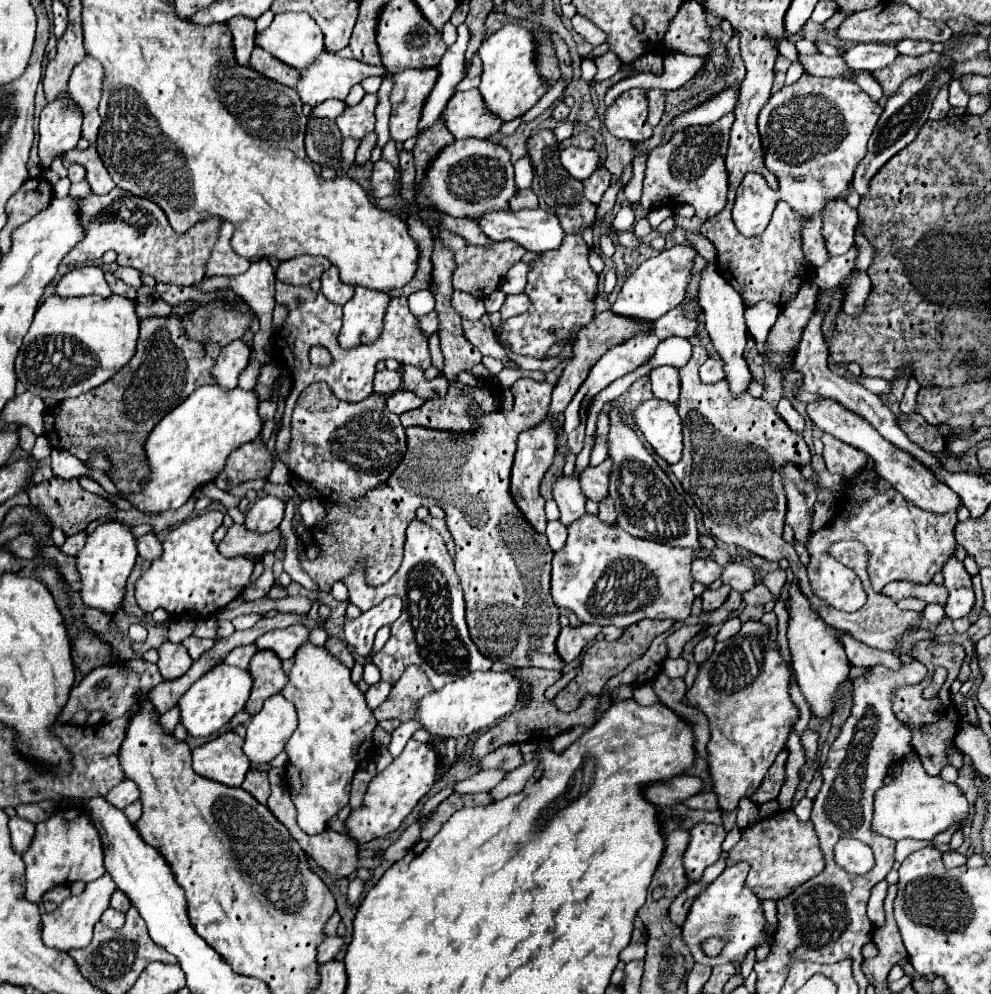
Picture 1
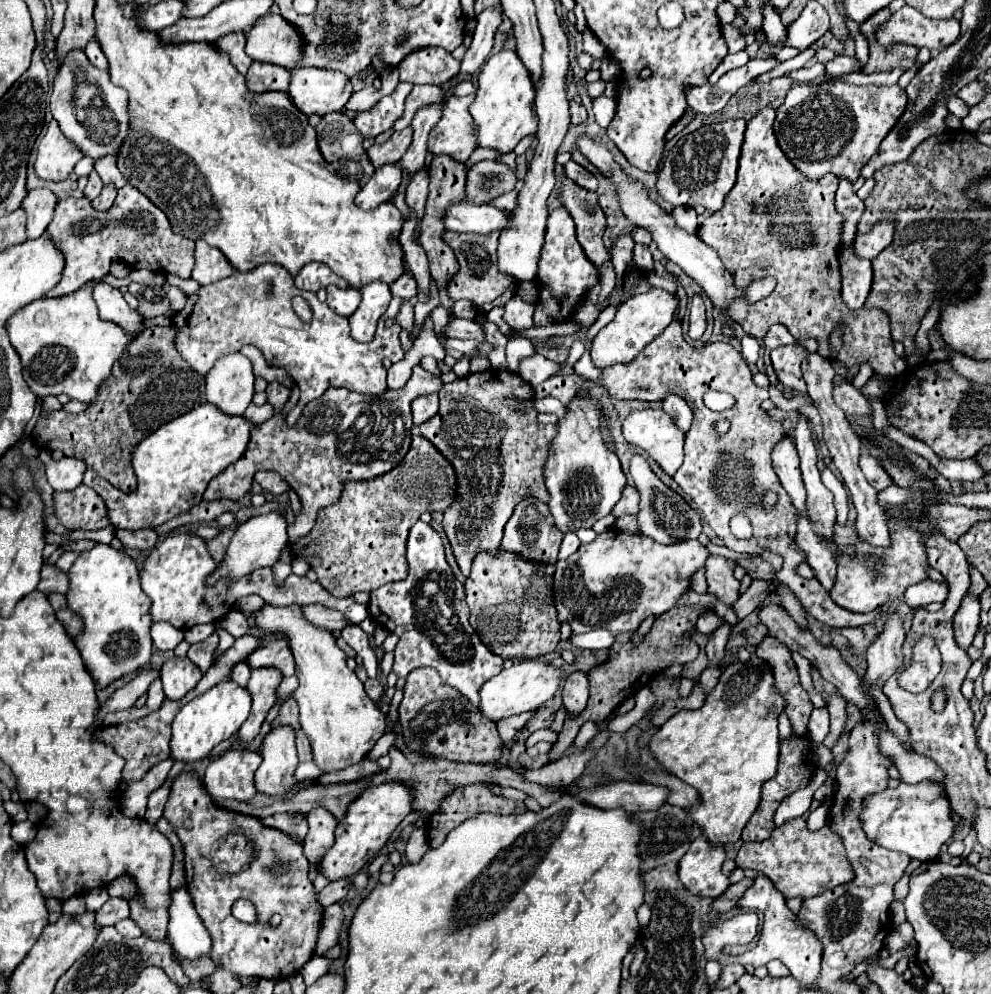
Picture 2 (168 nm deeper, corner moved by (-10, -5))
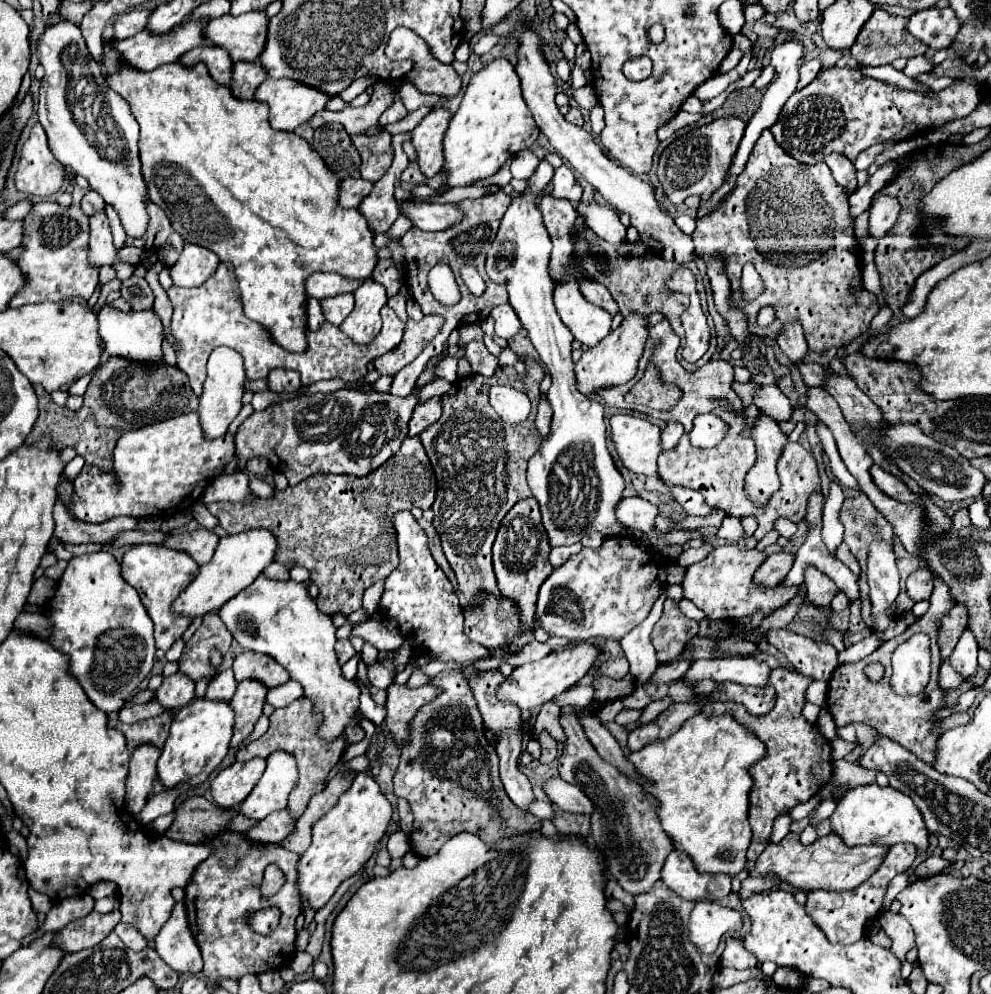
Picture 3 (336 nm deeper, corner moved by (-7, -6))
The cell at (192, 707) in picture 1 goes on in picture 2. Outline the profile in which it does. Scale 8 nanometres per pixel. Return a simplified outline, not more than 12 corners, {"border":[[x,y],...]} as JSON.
{"border":[[230,680],[188,702],[172,722],[170,756],[186,764],[232,738],[250,714]]}

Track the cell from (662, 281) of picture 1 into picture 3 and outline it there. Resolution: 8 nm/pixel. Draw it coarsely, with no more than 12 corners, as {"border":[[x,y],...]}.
{"border":[[641,313],[589,347],[575,363],[583,395],[623,385],[649,339]]}

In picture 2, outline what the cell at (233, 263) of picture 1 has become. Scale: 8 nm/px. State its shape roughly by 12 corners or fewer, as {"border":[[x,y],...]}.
{"border":[[196,242],[192,280],[202,286],[234,274],[218,248]]}

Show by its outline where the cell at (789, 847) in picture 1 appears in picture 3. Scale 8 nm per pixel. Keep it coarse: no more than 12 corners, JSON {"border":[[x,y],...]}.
{"border":[[835,833],[767,843],[763,877],[801,891],[847,891],[887,847],[847,847]]}

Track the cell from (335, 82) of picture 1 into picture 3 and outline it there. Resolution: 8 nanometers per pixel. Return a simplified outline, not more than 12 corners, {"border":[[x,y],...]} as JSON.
{"border":[[267,77],[255,99],[271,127],[293,131],[331,97],[295,79]]}

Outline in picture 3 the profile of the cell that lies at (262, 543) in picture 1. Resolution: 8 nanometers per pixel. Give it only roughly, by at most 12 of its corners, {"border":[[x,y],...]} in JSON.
{"border":[[209,529],[177,531],[163,543],[197,563],[213,557],[219,535]]}

